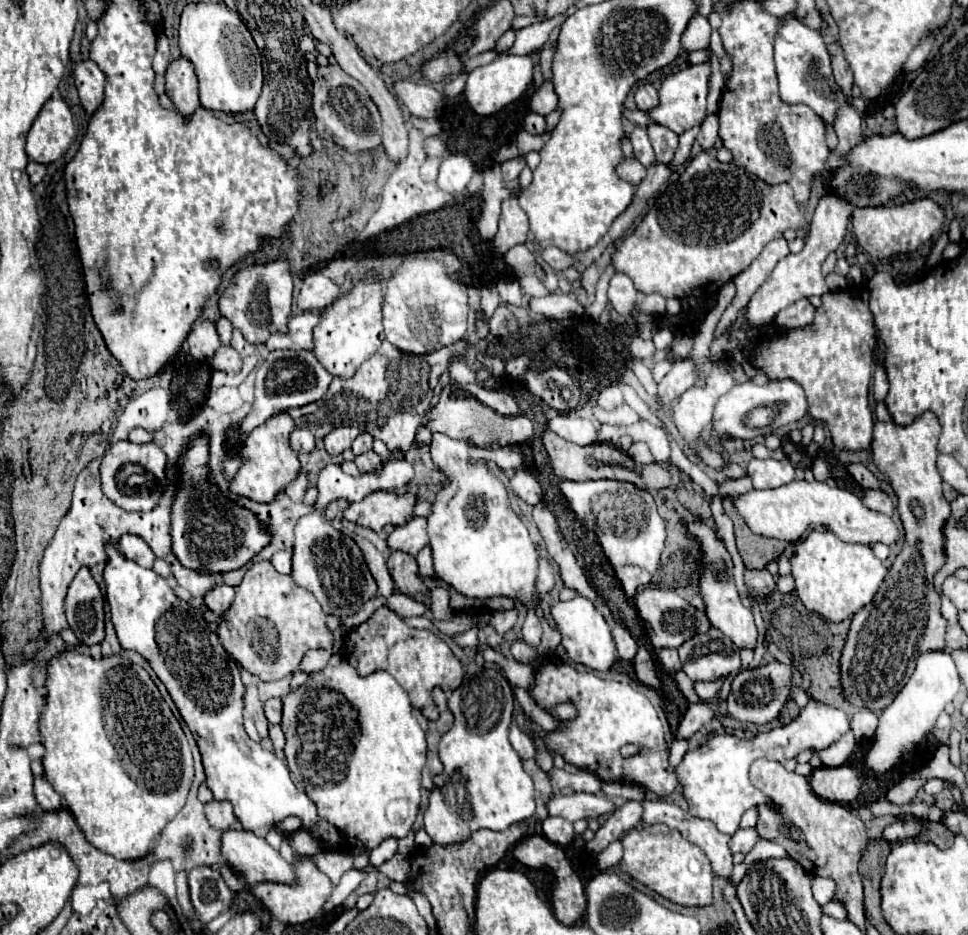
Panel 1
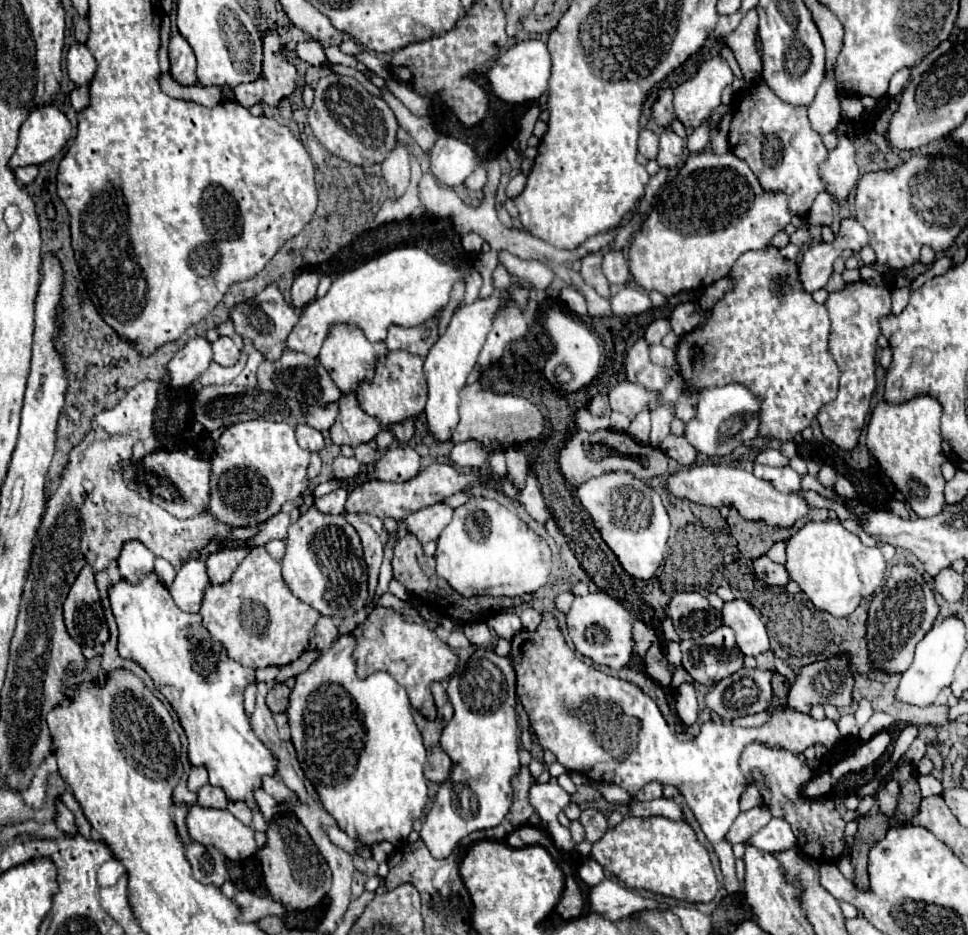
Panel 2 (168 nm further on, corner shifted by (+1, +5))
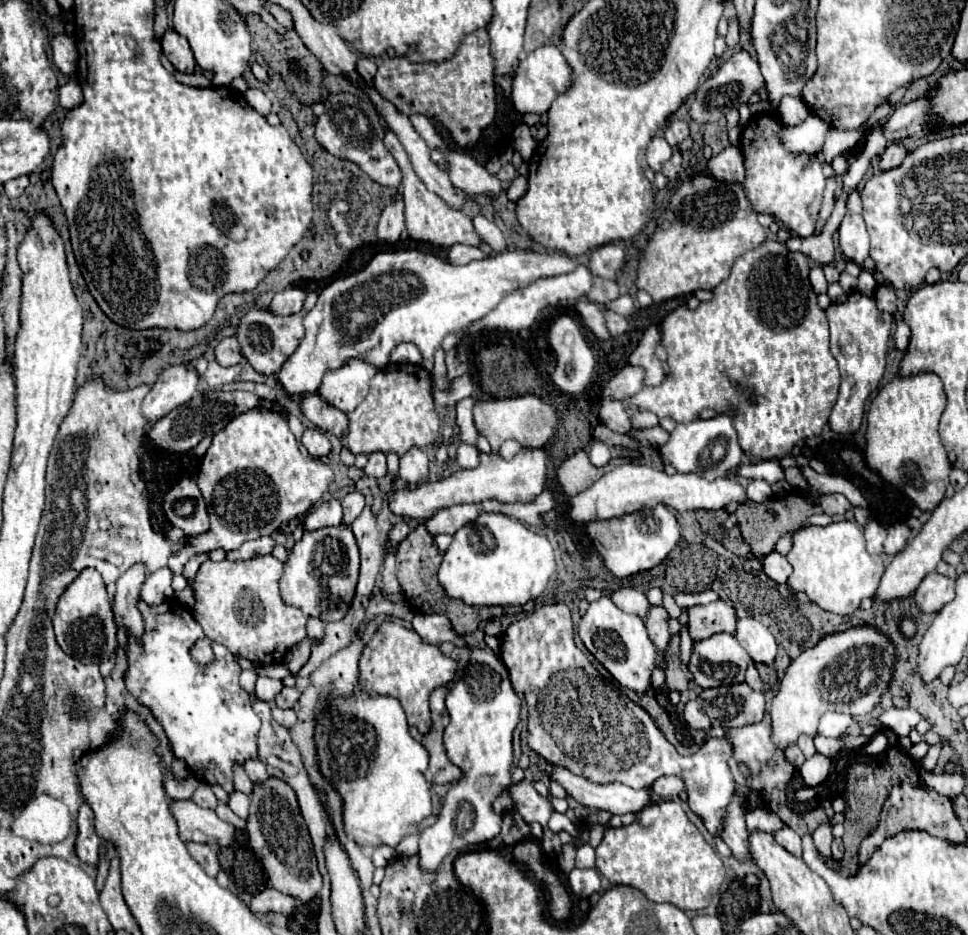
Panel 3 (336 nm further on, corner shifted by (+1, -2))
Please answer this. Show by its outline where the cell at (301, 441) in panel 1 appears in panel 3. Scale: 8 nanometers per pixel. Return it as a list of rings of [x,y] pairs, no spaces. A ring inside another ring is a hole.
[[[305,429],[301,443],[307,449],[307,453],[313,457],[323,457],[323,455],[329,455],[331,451],[331,443],[327,435],[321,433],[319,429]]]

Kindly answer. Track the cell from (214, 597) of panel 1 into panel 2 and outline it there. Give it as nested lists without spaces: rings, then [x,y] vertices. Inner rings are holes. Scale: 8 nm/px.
[[[237,546],[237,548],[225,548],[219,552],[213,552],[207,556],[207,572],[209,582],[225,582],[231,578],[239,562],[249,554],[249,546]]]

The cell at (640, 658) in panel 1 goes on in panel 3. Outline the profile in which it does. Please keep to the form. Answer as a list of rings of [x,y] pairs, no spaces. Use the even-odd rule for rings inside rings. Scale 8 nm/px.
[[[677,635],[671,637],[669,641],[669,647],[665,651],[665,685],[667,689],[677,689],[677,691],[683,691],[687,689],[687,683],[691,681],[691,673],[681,665],[677,665],[677,657],[679,657],[679,639]]]

